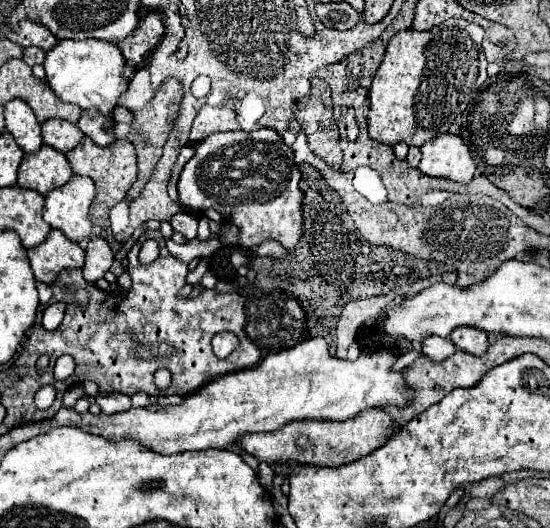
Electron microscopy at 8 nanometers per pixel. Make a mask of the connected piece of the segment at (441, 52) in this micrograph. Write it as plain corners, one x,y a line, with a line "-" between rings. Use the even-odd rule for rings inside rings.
447,19
429,31
415,31
415,29
399,31
389,41
385,57
369,89
369,115
367,115
369,137
385,145
395,145
403,141
407,145
421,147
425,141
441,133
447,133
449,125
455,121
459,113
467,109
467,105
473,99
473,93
487,79
485,71
487,59
481,49
481,39
483,39
483,27
465,19

